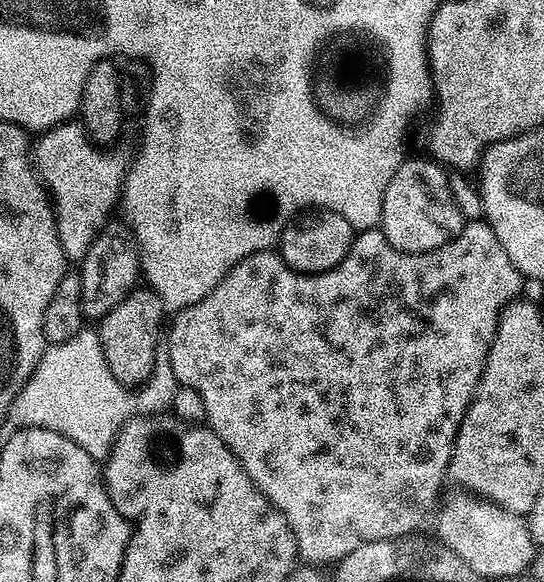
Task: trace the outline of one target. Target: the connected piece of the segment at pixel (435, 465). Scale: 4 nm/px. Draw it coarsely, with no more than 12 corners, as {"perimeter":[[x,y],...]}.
{"perimeter":[[274,250],[169,375],[334,566],[431,515],[522,273]]}

